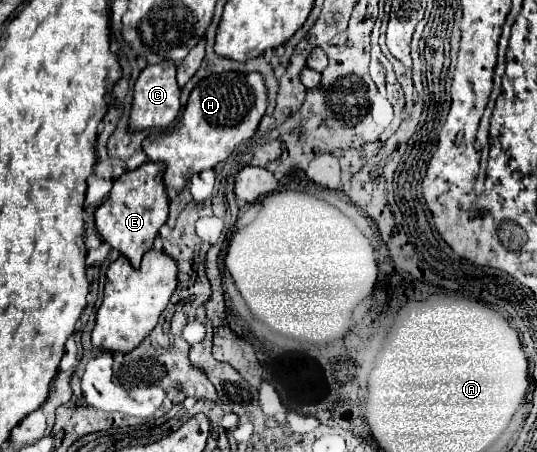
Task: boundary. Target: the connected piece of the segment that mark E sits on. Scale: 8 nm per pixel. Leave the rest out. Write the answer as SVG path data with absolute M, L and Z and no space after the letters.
M146 162L136 170L126 170L120 178L114 180L114 186L108 194L108 200L96 210L96 230L102 240L112 248L120 250L134 268L140 266L140 260L146 250L152 248L152 242L168 218L168 196L162 180L166 166L162 162Z

